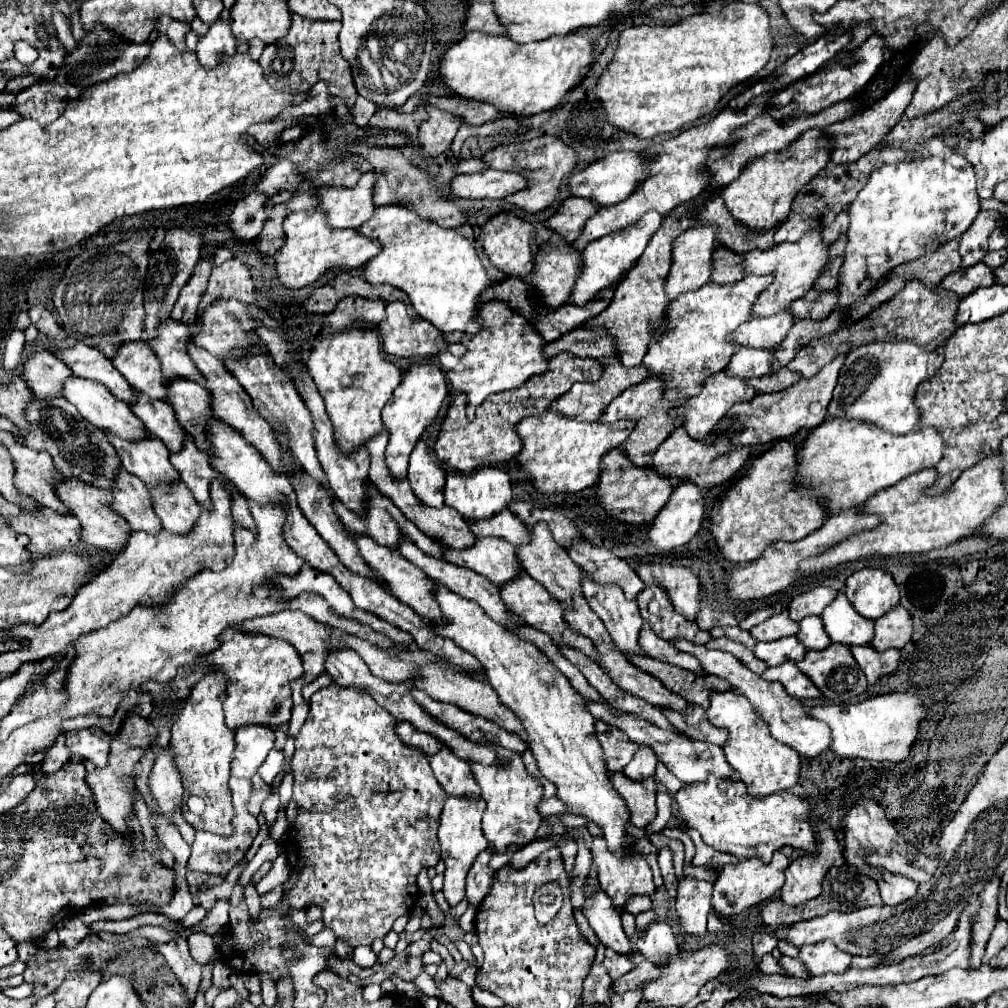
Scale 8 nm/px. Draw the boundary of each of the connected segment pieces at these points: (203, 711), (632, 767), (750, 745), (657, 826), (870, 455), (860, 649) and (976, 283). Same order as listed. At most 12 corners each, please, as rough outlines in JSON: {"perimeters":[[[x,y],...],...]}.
{"perimeters":[[[204,674],[172,724],[184,820],[230,836],[226,676]],[[640,746],[624,774],[632,780],[652,776],[656,756],[652,748]],[[712,692],[710,724],[750,796],[798,782],[798,752],[742,694]],[[656,778],[658,812],[649,832],[660,832],[672,816],[672,800],[664,782]],[[832,418],[798,450],[832,516],[944,456],[936,428],[894,436]],[[872,646],[850,650],[870,684],[898,666],[894,648]],[[978,262],[948,274],[940,286],[960,296],[994,284],[994,268]]]}

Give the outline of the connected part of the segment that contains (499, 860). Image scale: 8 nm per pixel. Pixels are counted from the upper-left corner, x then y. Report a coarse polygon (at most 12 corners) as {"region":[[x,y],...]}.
{"region":[[512,845],[502,854],[494,854],[490,868],[498,871],[524,846]]}

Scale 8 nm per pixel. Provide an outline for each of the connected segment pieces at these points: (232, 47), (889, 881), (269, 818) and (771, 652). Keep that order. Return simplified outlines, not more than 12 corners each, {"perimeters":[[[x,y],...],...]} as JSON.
{"perimeters":[[[218,18],[198,40],[196,54],[204,68],[218,54],[236,54],[230,20]],[[878,868],[884,904],[900,904],[916,894],[914,880]],[[276,792],[264,800],[262,814],[266,824],[272,828],[280,798]],[[796,636],[758,642],[754,656],[768,666],[802,660],[806,648]]]}

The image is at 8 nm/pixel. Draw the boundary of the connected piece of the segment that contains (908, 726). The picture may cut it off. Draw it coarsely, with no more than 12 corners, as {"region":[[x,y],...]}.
{"region":[[902,692],[812,706],[840,758],[902,762],[926,712]]}

